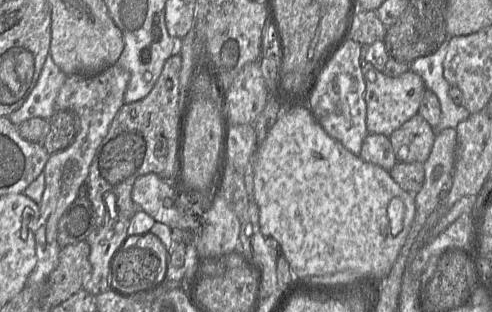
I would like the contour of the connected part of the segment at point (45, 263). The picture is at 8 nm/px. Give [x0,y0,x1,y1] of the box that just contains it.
[27,64,130,286]

